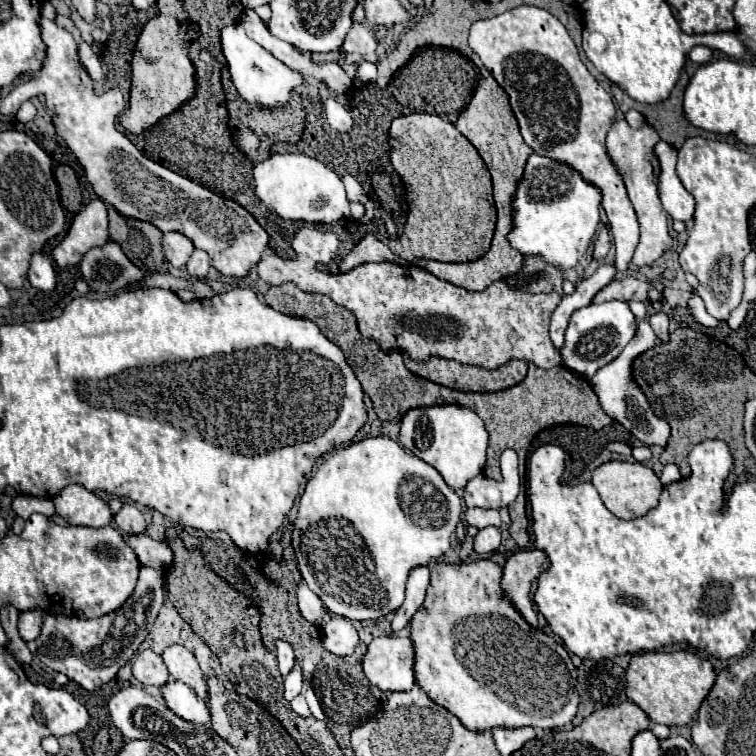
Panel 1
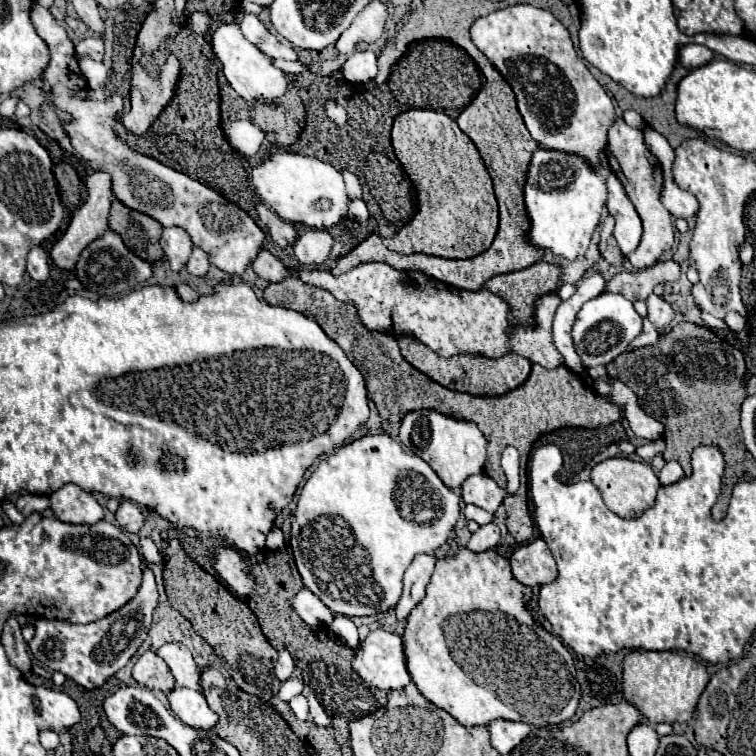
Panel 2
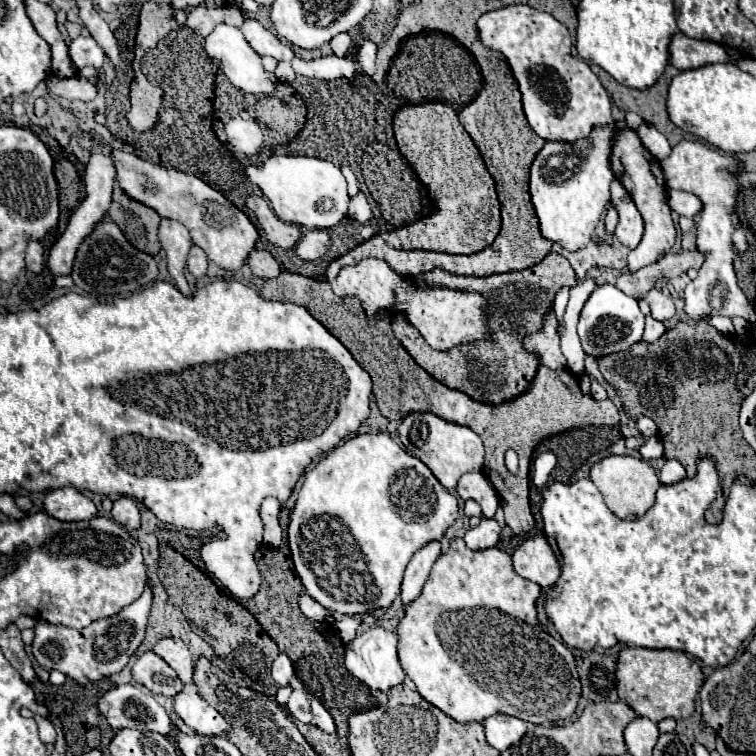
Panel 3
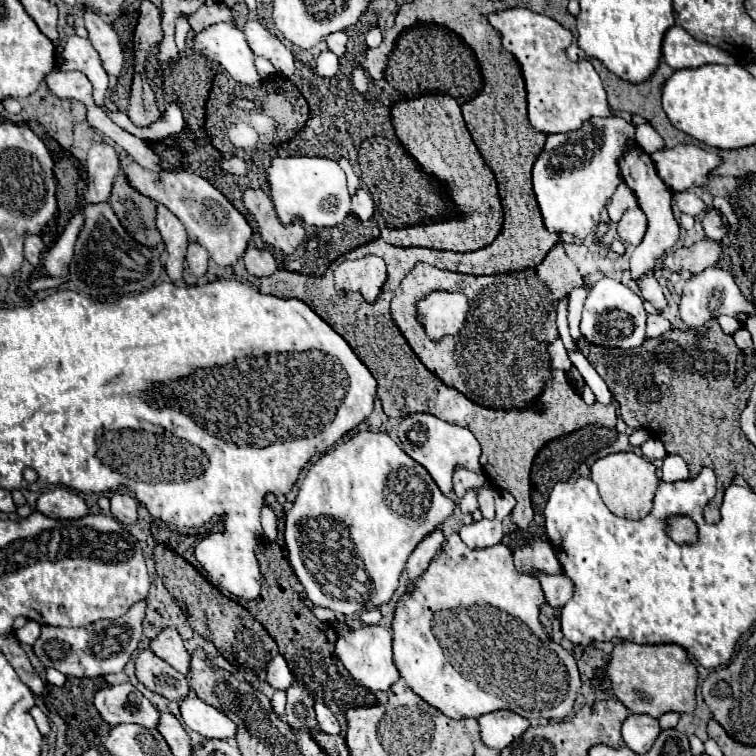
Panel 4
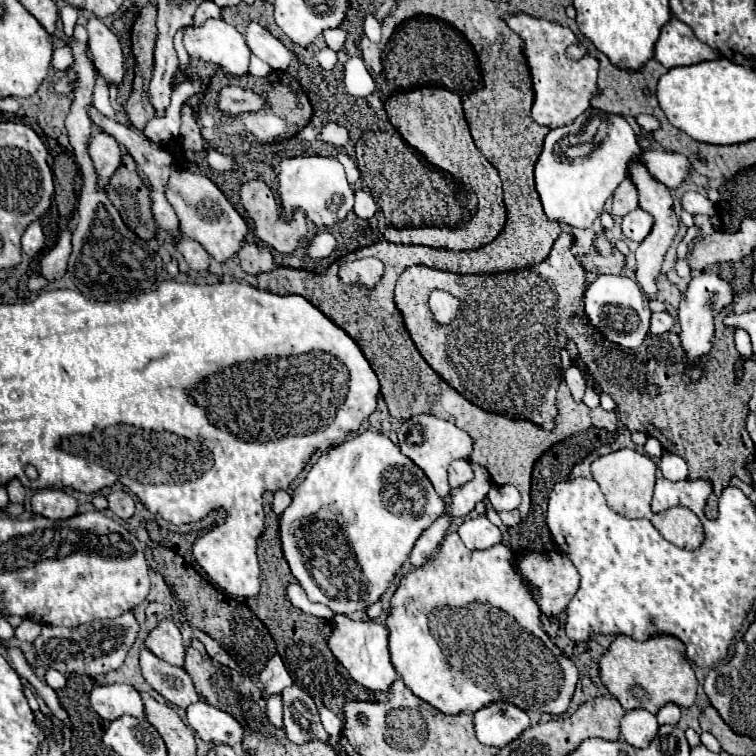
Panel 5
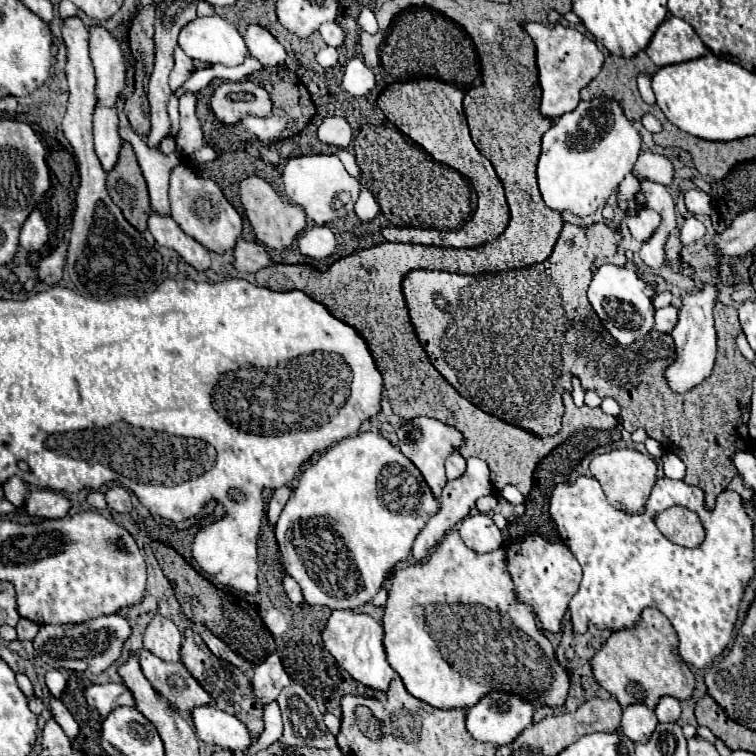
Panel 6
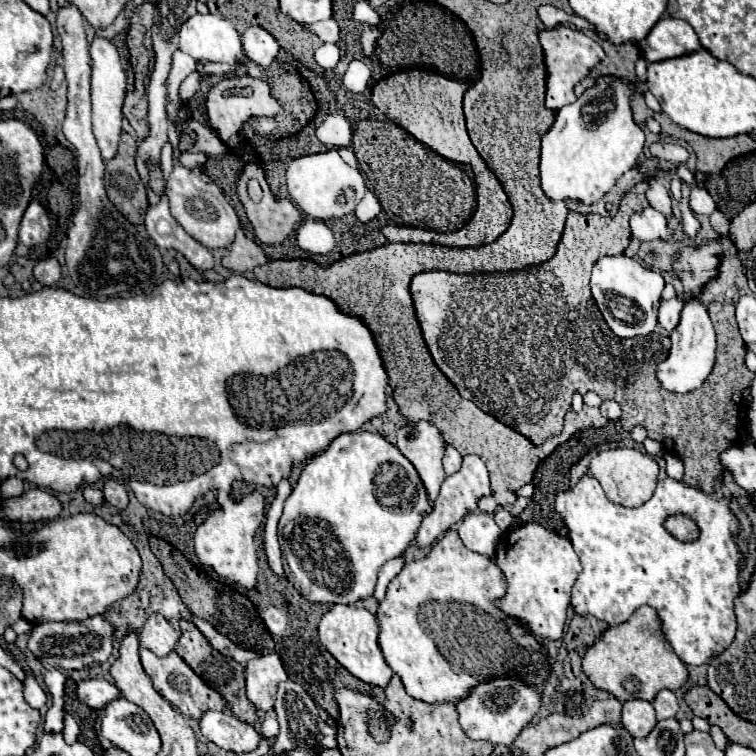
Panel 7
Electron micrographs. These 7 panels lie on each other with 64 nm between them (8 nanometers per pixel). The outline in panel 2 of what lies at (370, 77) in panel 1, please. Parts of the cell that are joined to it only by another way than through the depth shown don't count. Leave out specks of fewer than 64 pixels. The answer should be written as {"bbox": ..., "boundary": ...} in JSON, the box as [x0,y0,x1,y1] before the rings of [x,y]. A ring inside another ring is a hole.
{"bbox":[336,50,378,82],"boundary":[[[372,50],[356,52],[336,72],[342,74],[348,82],[368,82],[378,74],[376,54]]]}

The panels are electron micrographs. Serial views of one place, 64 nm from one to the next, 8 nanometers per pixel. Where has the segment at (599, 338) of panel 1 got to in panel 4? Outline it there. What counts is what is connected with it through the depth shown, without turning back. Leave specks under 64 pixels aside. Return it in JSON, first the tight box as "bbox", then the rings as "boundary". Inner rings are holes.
{"bbox":[580,278,648,350],"boundary":[[[602,278],[588,290],[580,332],[594,344],[630,350],[630,348],[642,346],[646,338],[646,316],[648,312],[644,310],[644,298],[636,290],[632,290],[624,282]]]}

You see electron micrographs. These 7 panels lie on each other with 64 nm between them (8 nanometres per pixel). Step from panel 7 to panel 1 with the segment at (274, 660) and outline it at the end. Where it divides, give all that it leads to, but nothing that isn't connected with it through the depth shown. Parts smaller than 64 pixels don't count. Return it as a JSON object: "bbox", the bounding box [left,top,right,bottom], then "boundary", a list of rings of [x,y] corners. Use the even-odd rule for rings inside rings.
{"bbox":[276,640,294,676],"boundary":[[[284,640],[276,642],[276,656],[278,656],[278,670],[282,676],[288,676],[290,670],[294,668],[294,652],[292,646]]]}

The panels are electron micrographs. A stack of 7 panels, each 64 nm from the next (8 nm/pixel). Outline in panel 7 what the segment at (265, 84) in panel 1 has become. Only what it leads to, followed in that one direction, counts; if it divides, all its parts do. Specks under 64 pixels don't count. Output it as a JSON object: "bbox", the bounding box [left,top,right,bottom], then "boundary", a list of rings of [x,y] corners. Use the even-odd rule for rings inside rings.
{"bbox":[178,14,242,64],"boundary":[[[194,14],[178,32],[180,50],[196,62],[236,64],[242,54],[240,34],[234,26],[216,14]]]}

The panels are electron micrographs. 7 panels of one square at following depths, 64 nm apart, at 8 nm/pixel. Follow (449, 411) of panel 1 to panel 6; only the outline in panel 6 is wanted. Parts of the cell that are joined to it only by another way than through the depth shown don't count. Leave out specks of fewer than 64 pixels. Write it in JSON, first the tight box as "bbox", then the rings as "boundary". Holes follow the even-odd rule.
{"bbox":[398,418,462,498],"boundary":[[[414,418],[410,422],[406,422],[400,430],[398,430],[398,448],[400,452],[420,470],[420,474],[424,476],[426,484],[430,486],[432,494],[438,498],[444,484],[446,484],[446,476],[444,476],[444,460],[448,458],[448,454],[452,454],[458,446],[462,446],[462,436],[456,428],[446,426],[434,418]]]}

